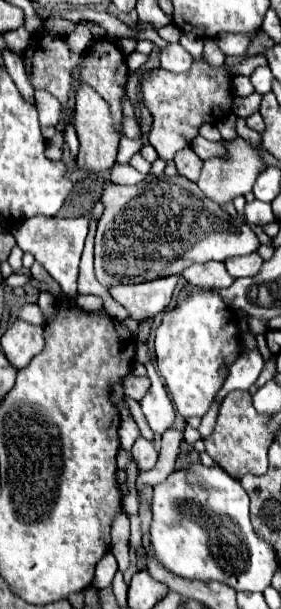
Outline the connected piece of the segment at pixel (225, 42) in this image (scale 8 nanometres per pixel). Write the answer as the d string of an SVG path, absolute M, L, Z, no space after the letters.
M251 32L249 36L245 36L245 34L219 34L215 38L215 42L217 42L217 46L221 48L223 54L235 56L235 54L243 54L245 48L247 48L247 44L255 36L257 36L257 32Z

